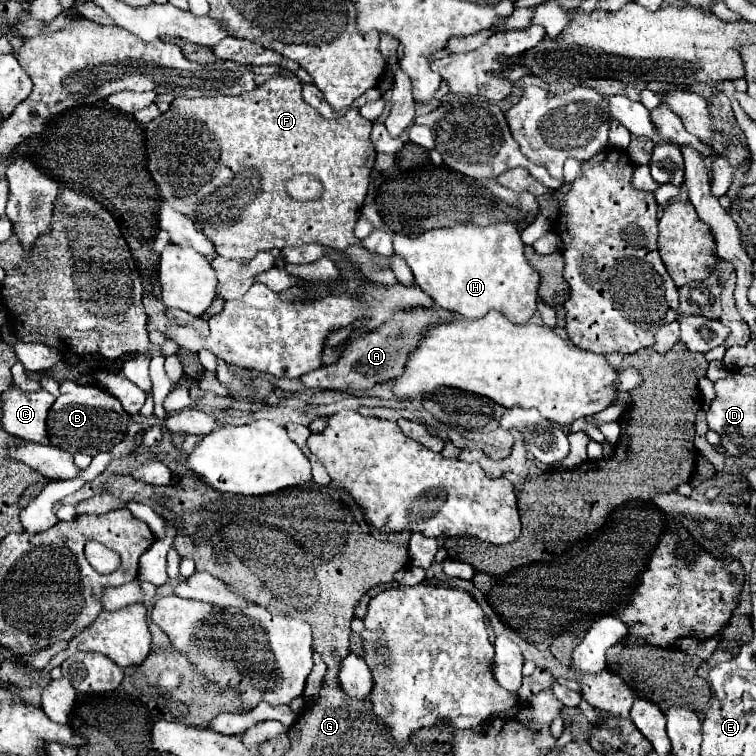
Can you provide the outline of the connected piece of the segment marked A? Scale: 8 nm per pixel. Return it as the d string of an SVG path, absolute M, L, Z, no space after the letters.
M409 308L395 318L389 318L389 322L381 324L379 328L371 330L369 334L355 338L349 342L349 346L343 346L341 358L331 366L321 366L317 370L311 370L309 374L301 376L301 382L307 388L323 388L323 390L369 390L375 384L389 382L405 370L405 358L409 358L409 350L417 346L421 334L429 330L429 326L435 326L435 322L453 320L457 314L443 308Z

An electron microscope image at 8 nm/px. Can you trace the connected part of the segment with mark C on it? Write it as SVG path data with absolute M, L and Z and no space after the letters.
M11 386L1 394L3 406L3 428L17 438L37 444L51 444L47 436L47 414L53 406L55 396L47 390L23 392Z

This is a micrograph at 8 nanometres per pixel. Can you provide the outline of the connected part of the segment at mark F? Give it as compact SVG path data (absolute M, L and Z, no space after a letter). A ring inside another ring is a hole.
M281 74L275 76L271 80L267 80L265 84L257 86L251 94L239 96L239 98L229 98L229 96L217 96L217 98L175 98L169 112L161 114L159 118L151 120L145 128L145 136L147 136L147 156L149 156L149 172L153 176L153 180L157 182L161 196L169 202L169 206L181 214L185 214L187 218L191 218L197 226L197 230L201 230L217 248L217 254L225 256L225 258L241 258L241 260L249 260L253 258L257 252L261 250L271 250L271 248L285 248L285 246L301 246L301 244L321 244L327 248L335 248L335 250L347 250L347 246L351 244L361 244L361 240L355 238L353 234L353 226L359 218L363 200L367 196L367 188L369 188L369 176L371 176L371 168L375 164L375 148L371 144L371 122L365 120L357 108L351 108L345 116L337 118L337 120L325 120L311 104L307 104L301 96L301 82L299 78L295 78L293 74ZM295 174L313 174L323 182L323 196L321 200L315 202L297 202L293 200L287 190L285 190L285 180L289 180Z

